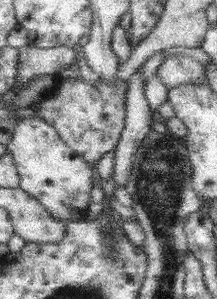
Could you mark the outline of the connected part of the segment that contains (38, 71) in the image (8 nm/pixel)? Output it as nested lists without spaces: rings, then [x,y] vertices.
[[[28,43],[19,48],[19,57],[20,74],[16,86],[26,89],[26,85],[30,85],[30,81],[38,81],[40,75],[58,74],[71,67],[78,55],[70,45],[46,48]]]

